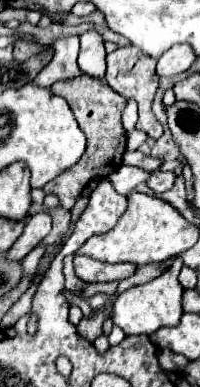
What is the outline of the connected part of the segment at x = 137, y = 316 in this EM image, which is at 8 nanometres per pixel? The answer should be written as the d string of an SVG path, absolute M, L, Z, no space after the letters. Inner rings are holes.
M176 257L172 267L160 277L152 279L146 285L134 285L132 289L118 295L118 299L114 301L114 311L112 311L114 325L118 325L126 335L140 335L140 333L152 335L158 327L176 326L184 313L182 309L184 287L178 281L180 269L182 269L182 259Z

